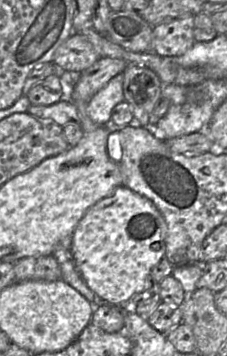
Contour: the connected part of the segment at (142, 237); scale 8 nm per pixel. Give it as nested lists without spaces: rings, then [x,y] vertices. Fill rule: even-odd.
[[[119,186],[114,192],[108,196],[97,202],[95,205],[90,207],[82,219],[77,224],[71,240],[71,253],[73,259],[75,261],[76,267],[87,286],[95,293],[98,299],[103,303],[109,303],[116,306],[126,306],[130,300],[137,294],[143,291],[146,283],[146,279],[150,276],[151,269],[159,263],[161,259],[165,256],[165,236],[166,236],[166,224],[165,221],[153,204],[151,200],[148,198],[130,190],[127,187]]]

